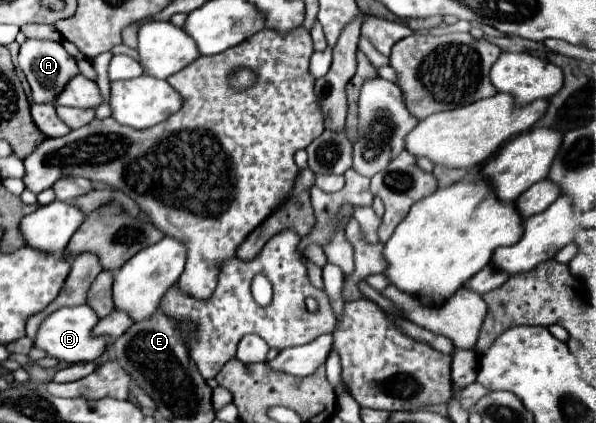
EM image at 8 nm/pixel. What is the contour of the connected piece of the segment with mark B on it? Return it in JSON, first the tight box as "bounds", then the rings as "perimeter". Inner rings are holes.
{"bounds":[33,305,107,363],"perimeter":[[[87,305],[59,309],[59,311],[51,313],[47,319],[43,319],[43,323],[39,325],[39,331],[33,339],[33,347],[45,351],[49,357],[55,357],[55,359],[67,361],[67,363],[93,361],[105,351],[105,343],[107,343],[107,337],[93,337],[91,335],[91,329],[95,327],[97,321],[99,321],[99,317]]]}

